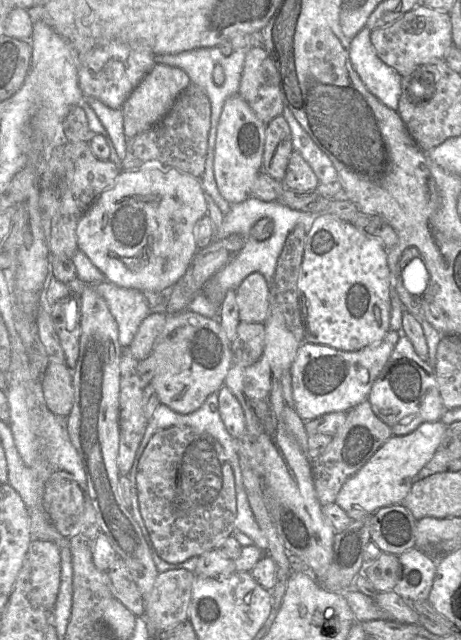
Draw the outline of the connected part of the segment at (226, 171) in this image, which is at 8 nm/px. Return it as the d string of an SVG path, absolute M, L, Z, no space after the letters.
M238 94L224 103L217 127L213 167L217 188L230 204L251 196L251 187L262 170L266 126Z

